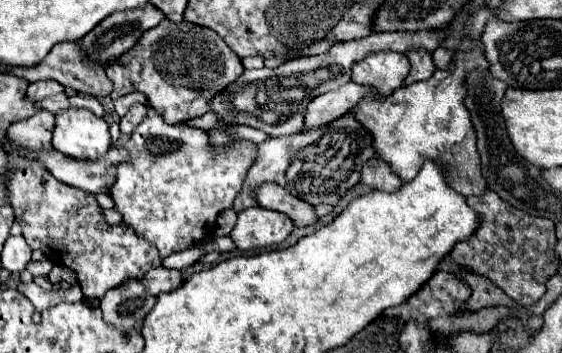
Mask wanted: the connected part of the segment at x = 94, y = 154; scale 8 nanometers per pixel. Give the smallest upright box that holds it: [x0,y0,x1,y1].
[53,108,111,160]

